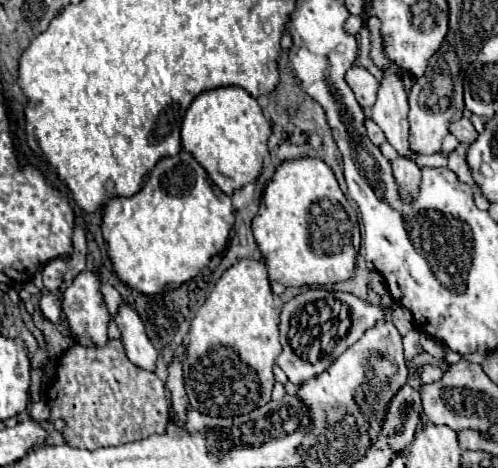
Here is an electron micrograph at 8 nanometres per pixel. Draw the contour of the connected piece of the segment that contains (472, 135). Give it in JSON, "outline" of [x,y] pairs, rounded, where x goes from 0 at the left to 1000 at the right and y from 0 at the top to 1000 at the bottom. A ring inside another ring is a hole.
{"outline":[[[926,252],[922,261],[910,261],[902,269],[902,282],[922,299],[922,303],[934,303],[934,308],[946,308],[954,295],[958,295],[958,278],[950,274],[950,265],[942,261],[942,252]]]}

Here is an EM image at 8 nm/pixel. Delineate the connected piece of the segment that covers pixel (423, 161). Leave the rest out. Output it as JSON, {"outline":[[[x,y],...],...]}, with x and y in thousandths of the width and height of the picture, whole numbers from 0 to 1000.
{"outline":[[[835,329],[829,342],[843,359],[894,359],[898,355],[898,338],[890,329]]]}

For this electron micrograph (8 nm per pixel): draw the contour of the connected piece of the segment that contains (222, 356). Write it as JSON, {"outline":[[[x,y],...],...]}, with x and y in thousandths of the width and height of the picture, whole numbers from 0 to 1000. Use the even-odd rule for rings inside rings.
{"outline":[[[480,556],[460,577],[448,581],[432,620],[416,645],[400,658],[384,705],[376,714],[376,769],[367,774],[371,795],[371,833],[388,876],[420,889],[468,893],[500,885],[520,868],[532,868],[544,855],[544,833],[552,821],[548,774],[564,756],[560,735],[560,662],[552,658],[552,637],[540,615],[532,556]]]}

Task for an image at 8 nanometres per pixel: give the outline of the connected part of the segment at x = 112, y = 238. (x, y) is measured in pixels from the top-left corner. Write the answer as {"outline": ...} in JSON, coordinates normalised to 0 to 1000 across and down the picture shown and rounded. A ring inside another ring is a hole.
{"outline":[[[371,321],[351,333],[323,338],[291,397],[263,423],[231,423],[211,440],[207,457],[207,509],[235,590],[267,620],[287,628],[323,628],[335,615],[355,615],[367,603],[392,594],[424,556],[424,547],[448,538],[468,487],[464,423],[424,393],[412,359]]]}

